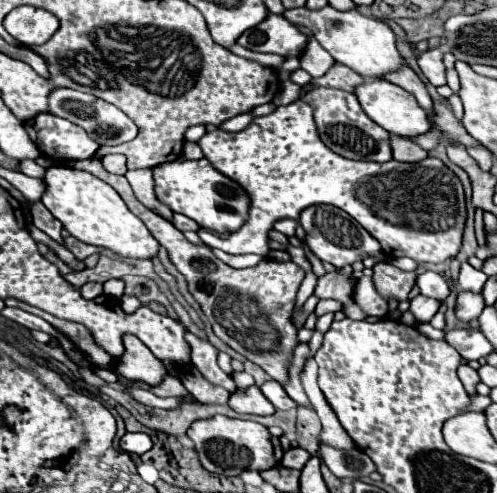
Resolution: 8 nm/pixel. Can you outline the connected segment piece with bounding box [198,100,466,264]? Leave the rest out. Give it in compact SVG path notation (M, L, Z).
M302 100L278 106L268 116L254 118L242 132L206 132L198 144L204 158L208 158L216 170L246 186L252 202L250 216L238 232L218 236L202 228L198 230L202 242L210 248L266 258L272 224L282 218L296 220L298 214L312 204L332 204L348 212L380 242L388 258L408 256L418 262L438 264L454 258L462 246L466 200L462 182L450 168L438 158L426 158L416 164L398 160L384 164L346 160L322 144L314 124L314 112Z

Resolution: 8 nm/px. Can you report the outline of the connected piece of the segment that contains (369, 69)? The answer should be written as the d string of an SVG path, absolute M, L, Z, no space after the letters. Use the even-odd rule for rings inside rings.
M324 6L322 10L294 8L294 10L284 10L282 16L292 24L302 24L310 28L312 34L318 38L318 42L322 44L322 48L328 50L334 60L346 64L364 78L382 78L390 72L398 72L398 68L402 66L408 66L408 62L402 58L402 54L396 48L394 32L382 20L364 16L358 10L338 12L332 6Z

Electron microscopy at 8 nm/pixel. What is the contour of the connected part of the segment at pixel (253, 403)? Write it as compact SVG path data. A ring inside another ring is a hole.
M250 386L246 390L236 388L236 392L232 392L228 398L228 406L240 414L260 414L260 416L268 416L276 410L264 398L264 394L260 392L258 386Z

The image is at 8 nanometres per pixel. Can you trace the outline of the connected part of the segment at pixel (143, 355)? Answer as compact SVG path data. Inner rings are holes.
M124 336L124 348L124 356L116 362L116 372L122 378L150 386L158 386L166 378L166 366L136 336Z

